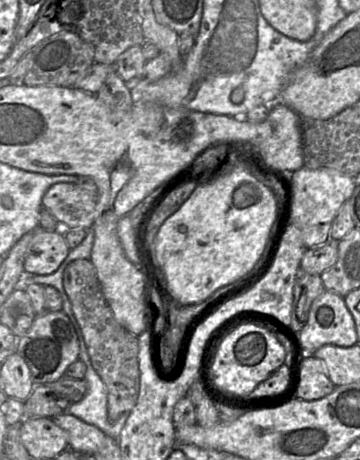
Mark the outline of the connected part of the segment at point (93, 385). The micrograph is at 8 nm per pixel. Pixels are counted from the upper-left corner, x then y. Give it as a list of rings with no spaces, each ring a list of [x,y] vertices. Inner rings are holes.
[[[81,328],[74,329],[79,341],[79,360],[86,365],[86,374],[83,379],[87,383],[87,392],[81,401],[71,404],[68,413],[96,426],[105,435],[117,440],[119,444],[119,437],[129,413],[122,414],[115,422],[108,419],[107,388],[92,366]]]

